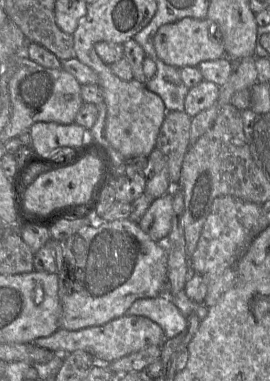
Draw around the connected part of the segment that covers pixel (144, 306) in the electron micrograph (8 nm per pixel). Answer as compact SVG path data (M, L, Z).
M168 293L137 299L126 314L148 317L163 329L166 339L180 334L188 324L187 317L173 303Z

